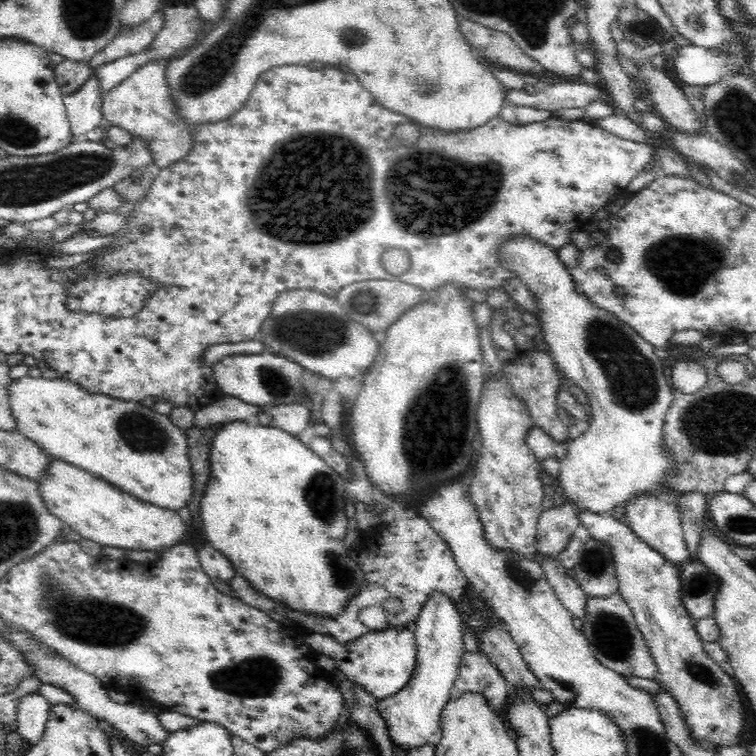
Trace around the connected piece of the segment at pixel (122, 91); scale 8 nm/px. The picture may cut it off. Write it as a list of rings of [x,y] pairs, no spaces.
[[[148,62],[146,66],[138,68],[103,96],[101,108],[105,127],[118,126],[130,135],[145,140],[153,162],[162,169],[186,158],[192,150],[193,138],[191,126],[180,117],[170,93],[170,85],[166,80],[169,62]]]

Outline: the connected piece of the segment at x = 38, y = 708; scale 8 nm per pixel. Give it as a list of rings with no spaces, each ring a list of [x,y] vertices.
[[[44,692],[27,694],[17,708],[17,733],[32,747],[42,740],[51,704]]]

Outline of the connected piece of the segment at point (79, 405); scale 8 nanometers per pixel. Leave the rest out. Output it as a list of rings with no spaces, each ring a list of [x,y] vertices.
[[[23,372],[19,379],[10,381],[8,393],[10,393],[11,412],[17,422],[16,429],[24,436],[27,436],[31,441],[34,441],[51,458],[63,460],[71,466],[82,469],[82,471],[90,472],[94,477],[99,477],[110,485],[113,485],[116,489],[124,491],[124,493],[128,493],[132,495],[132,497],[136,497],[138,501],[148,502],[150,505],[176,512],[187,507],[187,503],[190,502],[194,493],[195,480],[192,473],[192,463],[188,458],[187,431],[174,425],[174,421],[172,421],[169,415],[158,414],[158,411],[154,411],[151,407],[144,407],[139,401],[122,401],[121,398],[108,397],[107,394],[92,394],[82,388],[81,385],[74,384],[74,382],[64,380],[58,376],[53,379],[44,378],[42,376],[35,378],[25,375]]]

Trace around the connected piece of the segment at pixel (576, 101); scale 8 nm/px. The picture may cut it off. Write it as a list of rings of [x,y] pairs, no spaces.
[[[558,81],[540,87],[536,94],[530,94],[524,89],[508,89],[506,92],[506,104],[551,111],[584,108],[594,100],[610,101],[607,91],[598,84]]]

